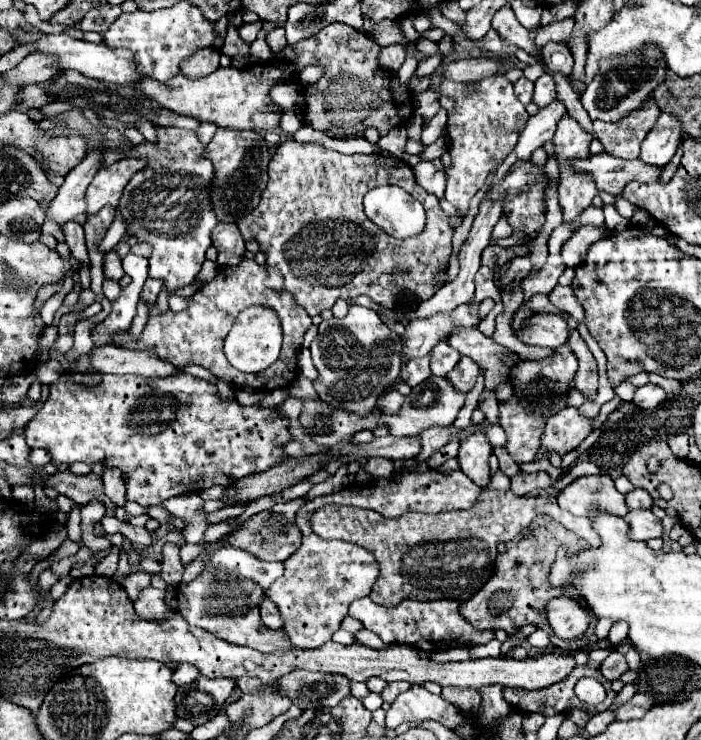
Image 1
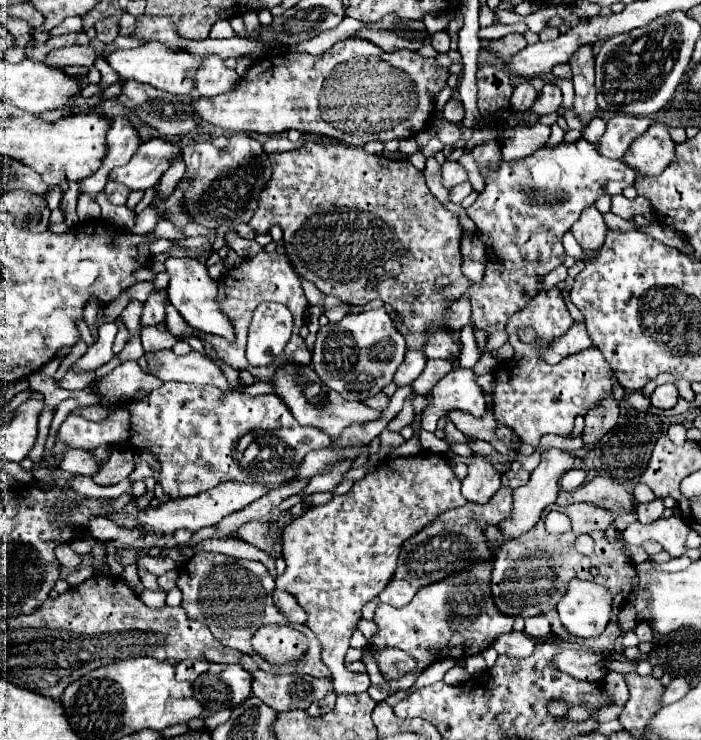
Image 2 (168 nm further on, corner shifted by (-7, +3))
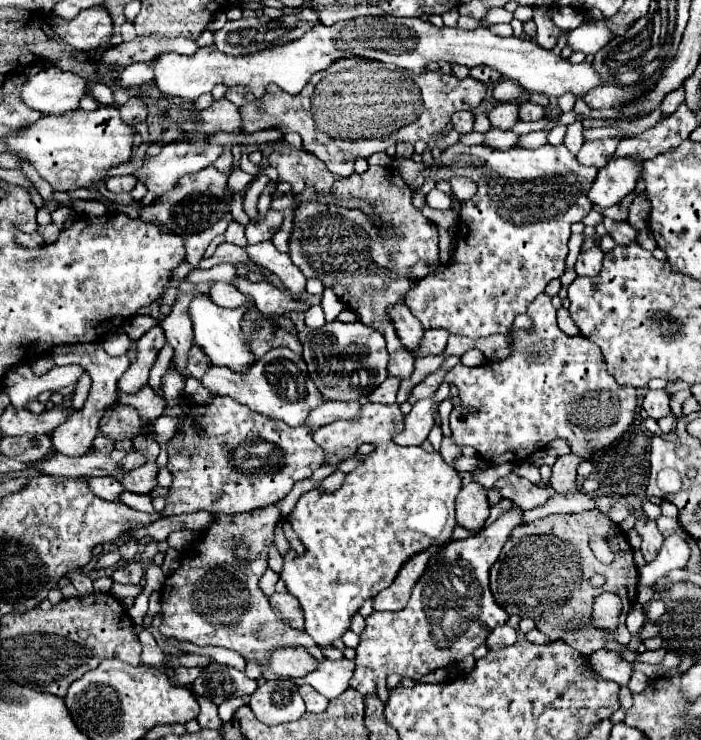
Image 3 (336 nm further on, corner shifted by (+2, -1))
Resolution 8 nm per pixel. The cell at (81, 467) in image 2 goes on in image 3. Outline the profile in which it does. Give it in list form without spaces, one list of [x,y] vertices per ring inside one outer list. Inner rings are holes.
[[[94,476],[92,480],[86,480],[86,482],[92,488],[92,492],[96,492],[96,496],[112,502],[118,502],[118,494],[124,490],[124,486],[112,480],[112,476]]]

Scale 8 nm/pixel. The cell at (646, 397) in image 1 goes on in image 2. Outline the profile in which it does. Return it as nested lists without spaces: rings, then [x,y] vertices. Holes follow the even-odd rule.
[[[663,384],[657,386],[655,392],[651,394],[651,404],[657,408],[673,408],[679,400],[679,392],[675,384]]]

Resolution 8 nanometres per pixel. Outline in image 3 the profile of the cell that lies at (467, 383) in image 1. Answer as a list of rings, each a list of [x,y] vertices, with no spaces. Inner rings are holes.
[[[442,382],[438,386],[438,390],[430,396],[430,398],[424,398],[424,400],[418,400],[414,406],[412,406],[412,412],[404,418],[404,432],[396,434],[392,440],[396,444],[402,444],[402,446],[418,446],[426,440],[428,432],[432,430],[434,426],[434,416],[436,416],[436,410],[438,410],[438,404],[448,400],[450,398],[450,388],[446,382]]]

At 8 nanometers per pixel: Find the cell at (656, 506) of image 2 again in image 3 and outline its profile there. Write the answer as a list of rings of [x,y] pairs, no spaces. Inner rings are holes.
[[[640,516],[636,520],[636,524],[634,524],[634,530],[642,538],[642,554],[644,554],[644,560],[650,562],[656,556],[656,552],[660,550],[664,536],[660,534],[660,530],[656,526],[656,520],[652,520],[648,516]]]

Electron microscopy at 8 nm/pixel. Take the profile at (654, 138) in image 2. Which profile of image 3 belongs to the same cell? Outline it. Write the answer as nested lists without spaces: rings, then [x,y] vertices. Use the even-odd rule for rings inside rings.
[[[612,158],[604,168],[600,168],[588,198],[596,208],[614,206],[626,194],[636,188],[636,182],[642,176],[642,162],[636,158]]]

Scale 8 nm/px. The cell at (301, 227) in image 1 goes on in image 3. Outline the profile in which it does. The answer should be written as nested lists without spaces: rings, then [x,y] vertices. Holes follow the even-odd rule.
[[[296,148],[272,152],[268,156],[268,166],[278,170],[276,184],[288,182],[292,186],[294,198],[308,188],[314,188],[318,198],[328,194],[364,198],[364,202],[372,206],[374,216],[384,222],[384,226],[376,226],[366,212],[340,208],[338,204],[322,204],[320,200],[306,200],[304,204],[296,204],[288,256],[308,280],[318,278],[324,288],[332,288],[344,306],[360,316],[360,322],[376,328],[386,338],[390,352],[388,374],[406,380],[414,370],[414,356],[400,344],[388,308],[404,302],[408,290],[416,286],[418,280],[412,270],[418,262],[428,262],[430,274],[440,270],[436,224],[424,218],[412,204],[412,190],[404,184],[398,170],[390,166],[370,166],[364,174],[354,172],[342,178],[332,174],[314,154]]]

